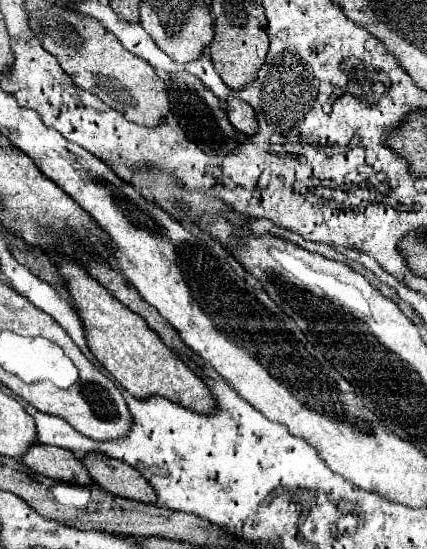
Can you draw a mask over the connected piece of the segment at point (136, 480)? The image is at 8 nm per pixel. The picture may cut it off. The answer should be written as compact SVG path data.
M87 454L83 456L83 462L87 464L87 468L91 468L91 476L95 476L95 482L107 492L135 502L157 502L157 494L151 484L129 464L123 464L103 454Z

